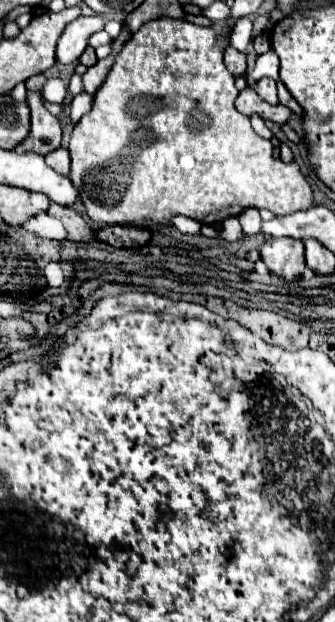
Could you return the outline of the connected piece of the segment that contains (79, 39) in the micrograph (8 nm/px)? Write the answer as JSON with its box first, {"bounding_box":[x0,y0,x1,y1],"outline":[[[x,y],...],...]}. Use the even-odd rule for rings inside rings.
{"bounding_box":[57,16,105,64],"outline":[[[79,16],[73,20],[61,34],[59,38],[59,48],[57,48],[57,60],[61,64],[71,64],[79,60],[83,50],[89,44],[91,34],[99,32],[105,28],[105,22],[101,16]]]}

